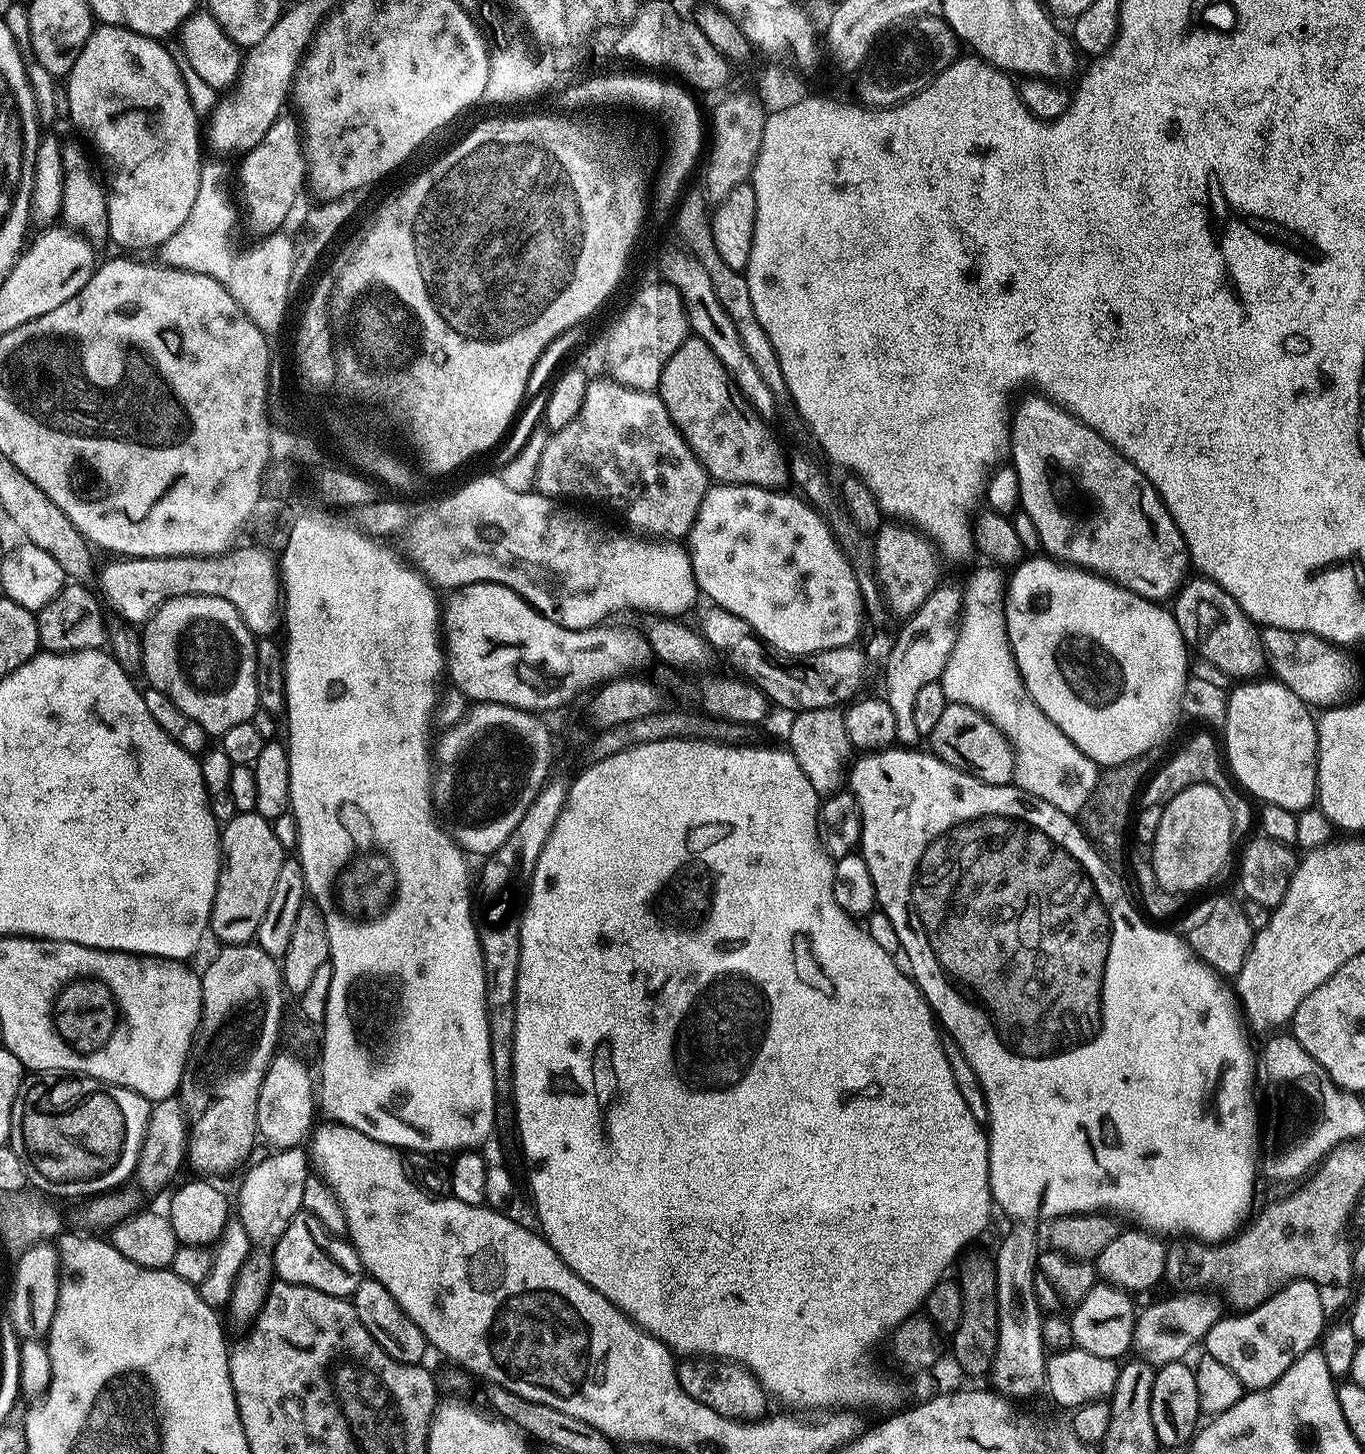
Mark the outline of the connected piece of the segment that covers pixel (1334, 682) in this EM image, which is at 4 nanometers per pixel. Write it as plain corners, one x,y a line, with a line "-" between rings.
1261,627
1259,634
1260,646
1264,651
1264,658
1270,672
1272,668
1271,675
1290,690
1294,690
1294,694
1298,694
1298,698
1302,698
1305,704
1309,706
1318,704
1317,707
1323,710
1339,705
1345,699
1343,696
1348,692
1348,668
1344,665
1344,658
1338,653
1341,651
1337,647
1326,640
1319,640
1317,636
1309,635
1308,632
1291,632
1281,628

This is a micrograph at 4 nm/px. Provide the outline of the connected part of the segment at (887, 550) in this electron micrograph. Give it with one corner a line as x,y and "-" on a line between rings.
884,522
874,534
879,587
887,607
901,618
908,618
926,602
941,583
941,553
923,531
904,522

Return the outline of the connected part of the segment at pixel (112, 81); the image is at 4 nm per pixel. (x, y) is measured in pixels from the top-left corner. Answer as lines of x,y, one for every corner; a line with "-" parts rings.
100,24
93,27
90,38
86,38
86,46
78,54
72,71
66,77
68,83
68,112
72,120
92,139
92,144
104,155
109,164
108,184
106,180
106,201
108,203
108,235
111,243
120,248
152,248
159,249
190,218
190,210
194,210
194,202
198,198
198,190
202,183
200,176
200,120
190,102
190,94
186,90
186,82
176,65
176,56
163,48
159,39
143,36
129,28
119,28
113,24

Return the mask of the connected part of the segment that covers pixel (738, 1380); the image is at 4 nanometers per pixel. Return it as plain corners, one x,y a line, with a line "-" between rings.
694,1356
679,1361
676,1378
682,1390
702,1406
710,1406
718,1414
731,1420
759,1420
769,1411
769,1393
764,1391
752,1369
734,1360

